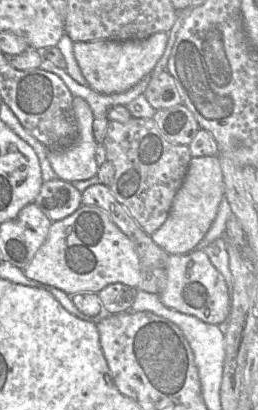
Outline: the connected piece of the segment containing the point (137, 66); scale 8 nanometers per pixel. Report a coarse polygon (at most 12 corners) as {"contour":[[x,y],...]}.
{"contour":[[74,42],[88,86],[126,92],[151,73],[167,43]]}

